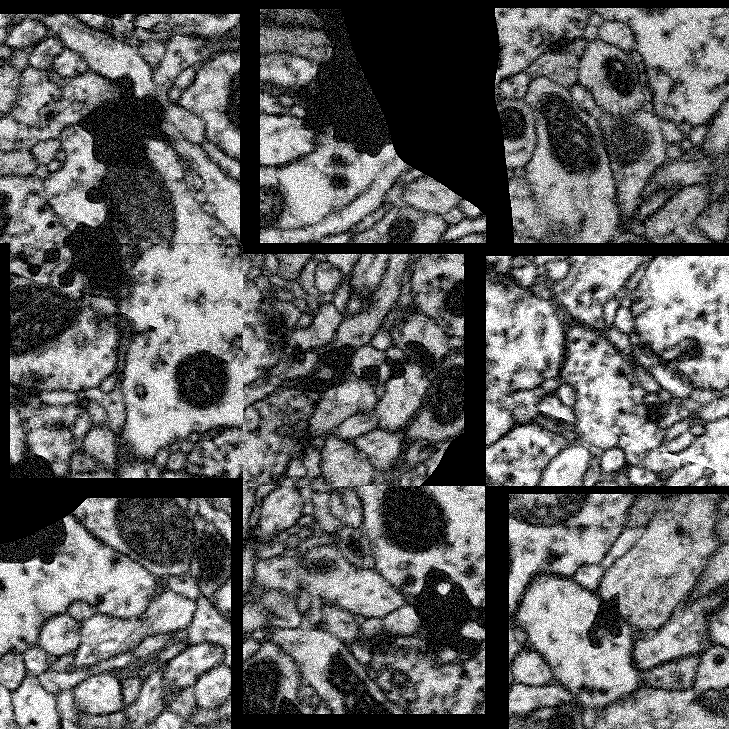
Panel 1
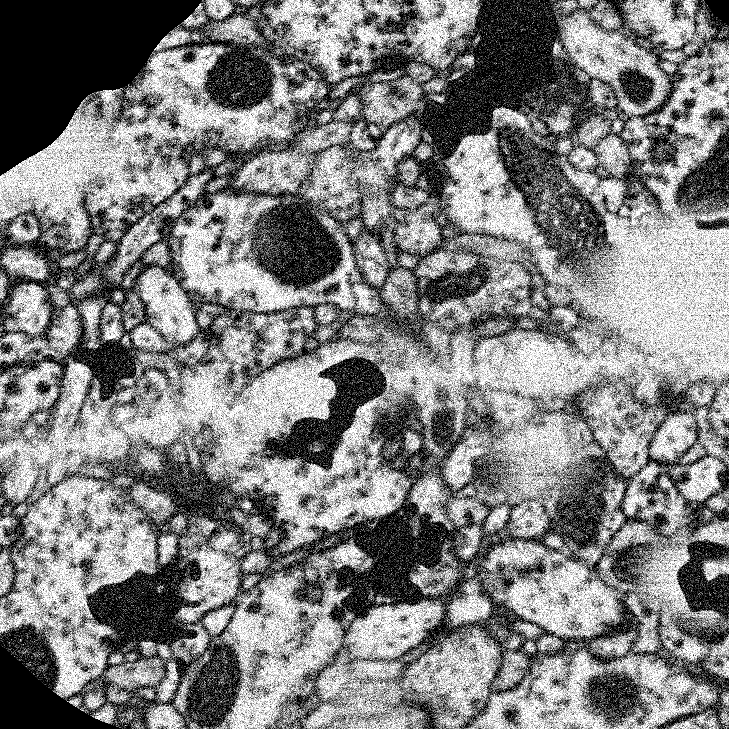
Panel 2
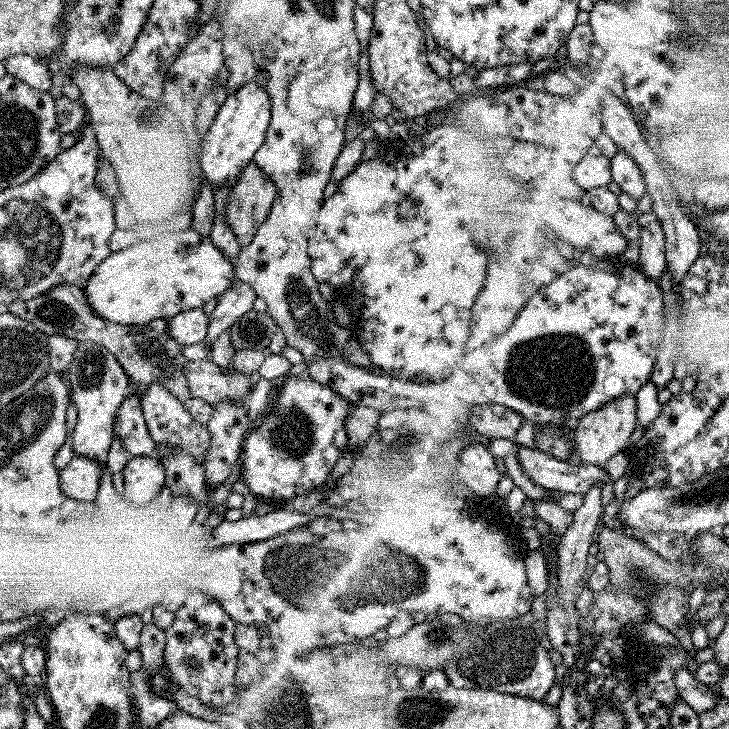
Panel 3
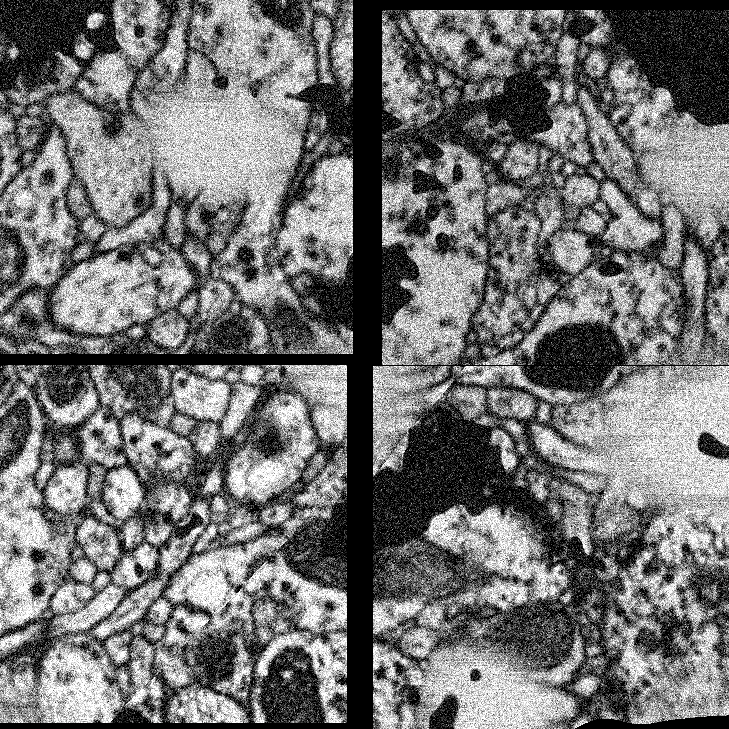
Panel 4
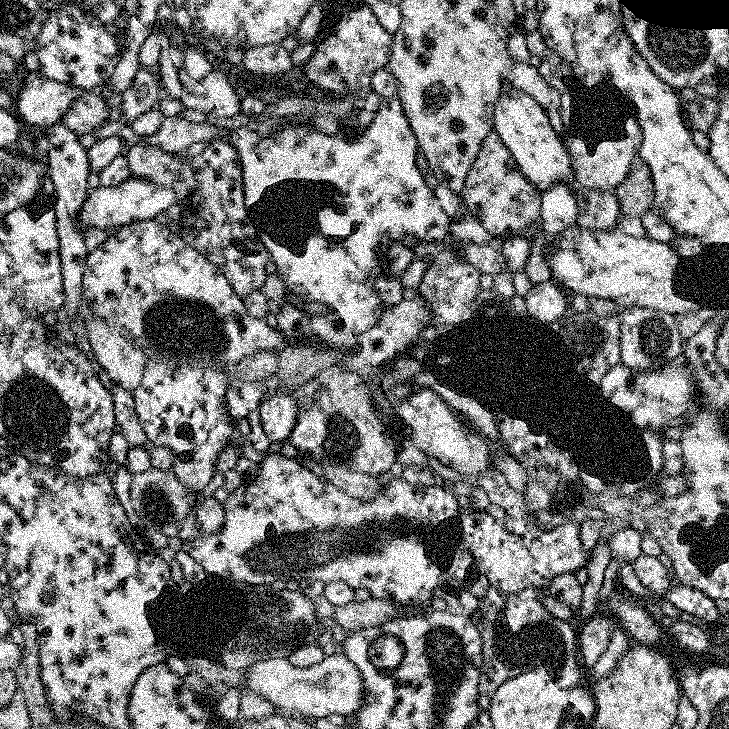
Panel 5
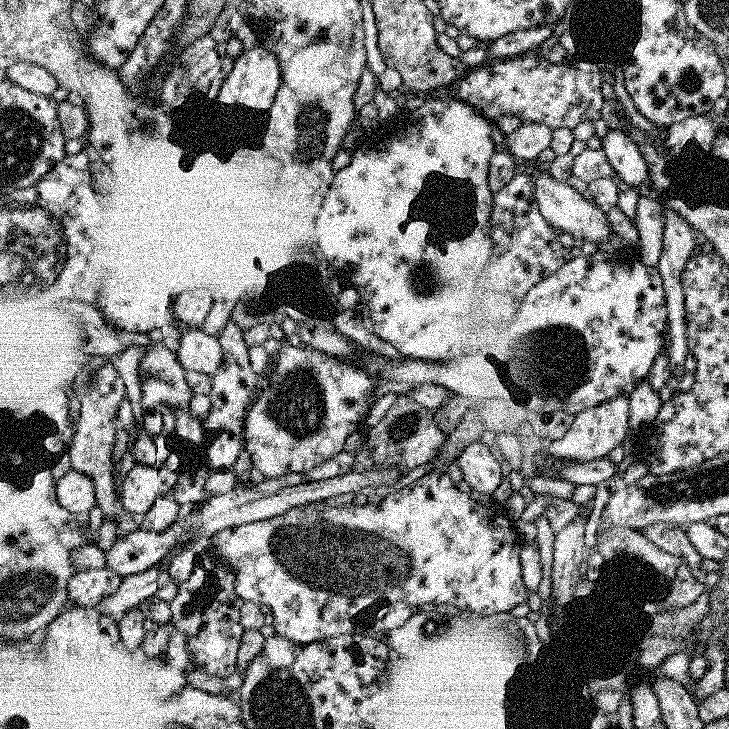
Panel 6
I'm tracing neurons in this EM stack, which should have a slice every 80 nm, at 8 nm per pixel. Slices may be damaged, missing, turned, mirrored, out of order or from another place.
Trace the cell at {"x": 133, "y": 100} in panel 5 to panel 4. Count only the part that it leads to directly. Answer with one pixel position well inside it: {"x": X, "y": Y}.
{"x": 564, "y": 129}

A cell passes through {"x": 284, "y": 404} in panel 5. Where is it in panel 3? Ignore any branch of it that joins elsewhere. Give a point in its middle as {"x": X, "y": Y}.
{"x": 477, "y": 470}

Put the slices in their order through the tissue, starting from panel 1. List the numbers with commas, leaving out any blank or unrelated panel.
1, 6, 3, 4, 2, 5

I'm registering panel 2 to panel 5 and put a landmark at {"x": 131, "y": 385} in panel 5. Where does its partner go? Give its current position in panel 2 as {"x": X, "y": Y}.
{"x": 293, "y": 168}

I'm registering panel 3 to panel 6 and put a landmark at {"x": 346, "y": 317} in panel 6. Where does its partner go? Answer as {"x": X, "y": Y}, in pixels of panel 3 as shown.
{"x": 339, "y": 342}

